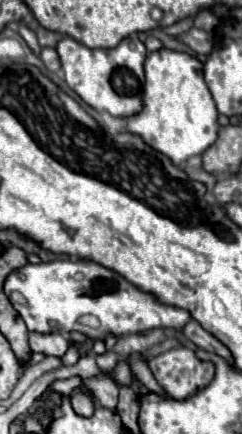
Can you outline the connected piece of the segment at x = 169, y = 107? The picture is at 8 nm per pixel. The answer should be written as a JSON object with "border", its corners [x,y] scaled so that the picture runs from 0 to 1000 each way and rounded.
{"border":[[[669,111],[620,120],[603,143],[603,194],[587,221],[587,258],[521,272],[521,300],[579,313],[636,346],[669,350],[744,382],[785,359],[835,355],[884,332],[901,309],[901,253],[835,175],[835,143],[760,120]]]}

